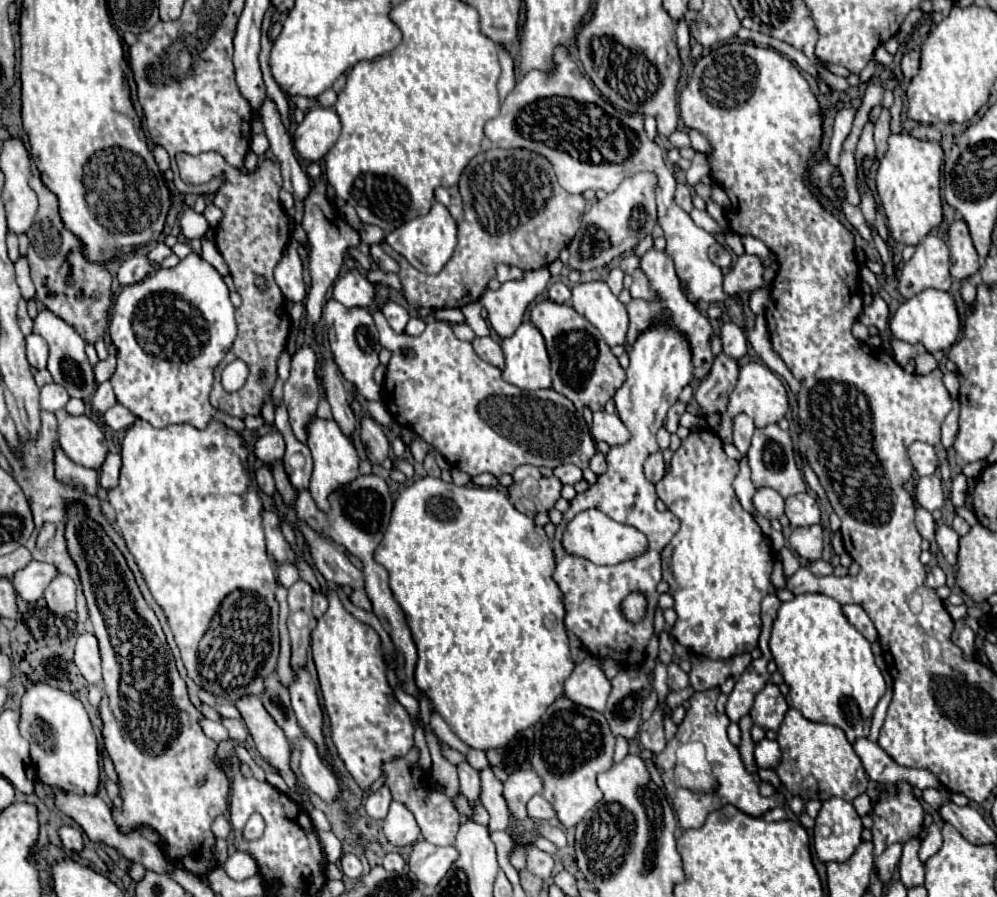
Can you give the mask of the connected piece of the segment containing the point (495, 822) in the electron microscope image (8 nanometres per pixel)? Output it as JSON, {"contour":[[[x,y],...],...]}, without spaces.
{"contour":[[[490,767],[480,771],[480,779],[482,779],[480,799],[482,799],[482,805],[486,807],[486,811],[490,813],[488,829],[490,831],[506,829],[508,827],[508,805],[502,797],[502,783],[494,777]]]}

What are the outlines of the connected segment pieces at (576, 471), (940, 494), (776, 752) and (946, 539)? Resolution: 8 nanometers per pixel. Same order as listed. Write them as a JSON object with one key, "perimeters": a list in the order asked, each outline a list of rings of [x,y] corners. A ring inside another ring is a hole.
{"perimeters":[[[[560,465],[560,467],[554,469],[554,475],[556,475],[562,483],[574,485],[576,481],[582,479],[582,469],[576,467],[576,465]]],[[[928,475],[920,479],[916,487],[916,501],[928,511],[940,509],[944,505],[944,491],[938,475]]],[[[762,739],[760,743],[756,743],[754,757],[756,757],[756,763],[760,769],[776,769],[782,759],[782,749],[776,741]]],[[[936,525],[936,535],[934,535],[944,559],[950,565],[956,565],[956,553],[958,553],[958,533],[948,527],[948,525]]]]}

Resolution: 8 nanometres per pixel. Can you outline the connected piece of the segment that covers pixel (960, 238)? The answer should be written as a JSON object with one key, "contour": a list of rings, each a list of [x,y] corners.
{"contour":[[[960,219],[960,221],[954,221],[950,225],[950,231],[948,231],[948,247],[950,247],[950,275],[958,281],[962,279],[968,279],[970,275],[974,275],[978,271],[978,253],[972,245],[972,239],[970,239],[970,233],[968,233],[968,227],[966,223]]]}

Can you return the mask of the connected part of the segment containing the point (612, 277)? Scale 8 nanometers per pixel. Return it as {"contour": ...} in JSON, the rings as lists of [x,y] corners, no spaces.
{"contour":[[[612,269],[612,271],[610,271],[606,283],[608,283],[608,287],[610,287],[610,291],[612,291],[614,295],[620,295],[620,291],[622,291],[622,279],[624,279],[622,269]]]}

